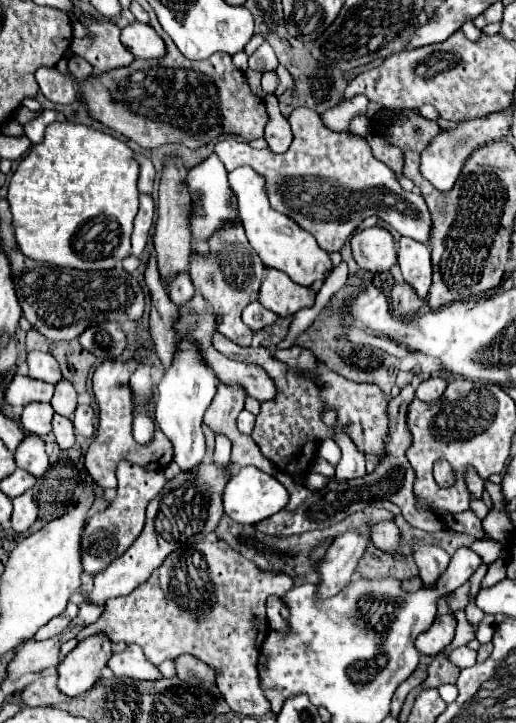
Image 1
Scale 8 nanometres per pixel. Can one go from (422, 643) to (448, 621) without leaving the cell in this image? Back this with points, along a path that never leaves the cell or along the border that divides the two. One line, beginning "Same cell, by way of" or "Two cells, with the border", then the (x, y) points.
Same cell, by way of (445, 635)

